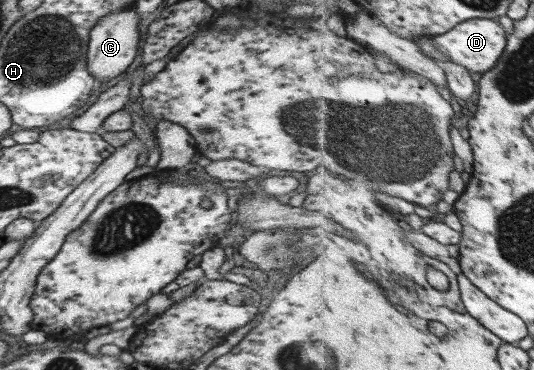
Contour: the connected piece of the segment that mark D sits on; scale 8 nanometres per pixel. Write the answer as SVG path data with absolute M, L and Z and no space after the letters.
M474 18L455 26L449 33L434 36L418 37L418 46L434 60L455 62L465 66L471 72L483 74L492 70L501 60L508 45L508 34L498 20Z

